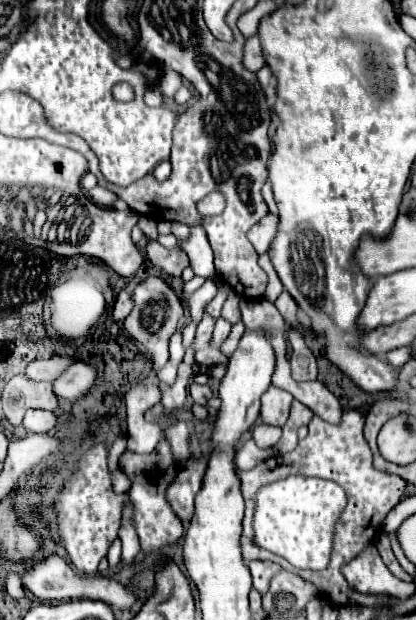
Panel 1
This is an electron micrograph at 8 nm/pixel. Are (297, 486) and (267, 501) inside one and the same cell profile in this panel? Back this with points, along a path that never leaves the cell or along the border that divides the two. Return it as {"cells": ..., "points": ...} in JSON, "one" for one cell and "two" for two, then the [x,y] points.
{"cells":"one","points":[[269,507]]}

